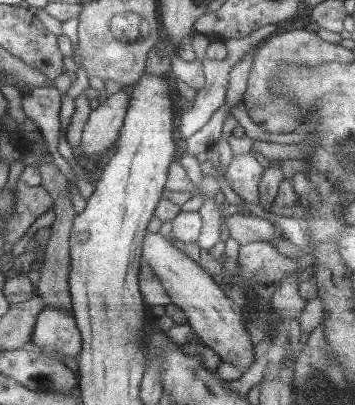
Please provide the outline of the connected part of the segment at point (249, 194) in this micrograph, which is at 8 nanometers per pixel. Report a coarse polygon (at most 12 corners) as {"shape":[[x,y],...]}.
{"shape":[[253,154],[234,156],[225,172],[247,203],[260,204],[264,168]]}

